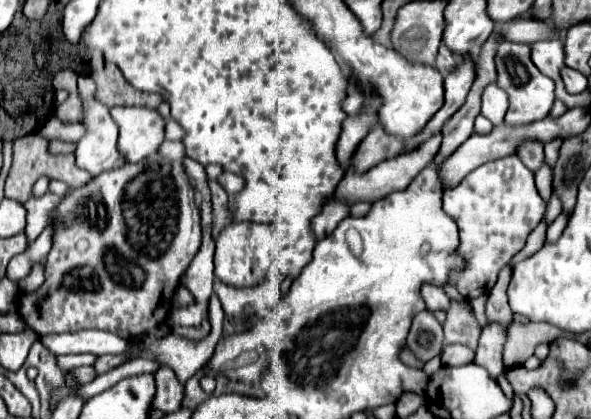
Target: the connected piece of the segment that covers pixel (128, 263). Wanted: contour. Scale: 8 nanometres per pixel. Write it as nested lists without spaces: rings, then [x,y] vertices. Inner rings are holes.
[[[150,154],[142,162],[102,172],[86,186],[70,190],[52,218],[56,234],[46,260],[46,282],[42,286],[48,288],[48,294],[42,302],[36,302],[36,296],[26,294],[20,302],[22,318],[28,326],[38,334],[94,328],[118,334],[124,340],[134,340],[164,322],[170,312],[172,294],[200,248],[200,244],[190,244],[192,212],[196,206],[194,194],[194,184],[182,162],[172,162],[160,154]]]

